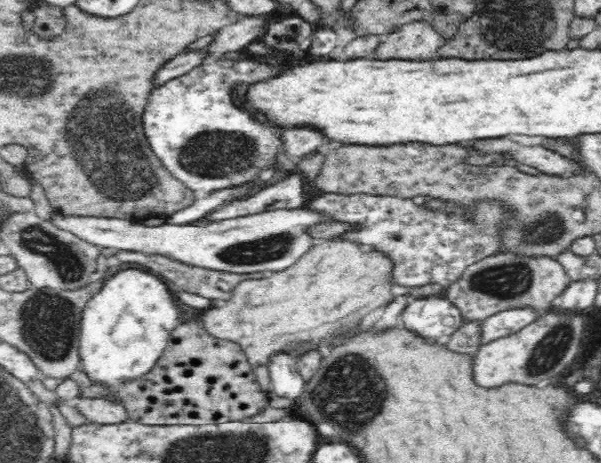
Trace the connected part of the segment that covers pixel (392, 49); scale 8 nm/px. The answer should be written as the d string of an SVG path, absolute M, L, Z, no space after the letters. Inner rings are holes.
M411 21L400 25L395 32L387 33L375 50L377 60L419 60L438 59L438 51L445 40L426 21Z

